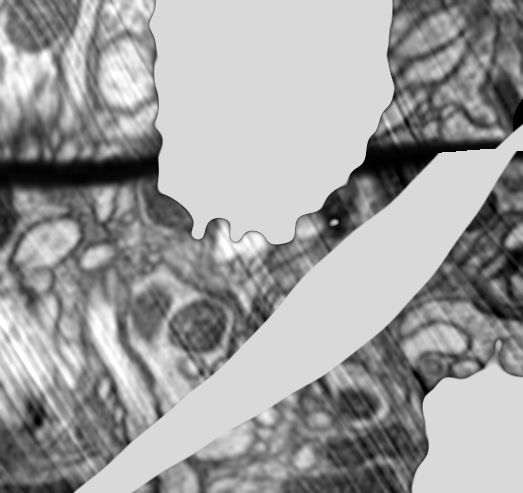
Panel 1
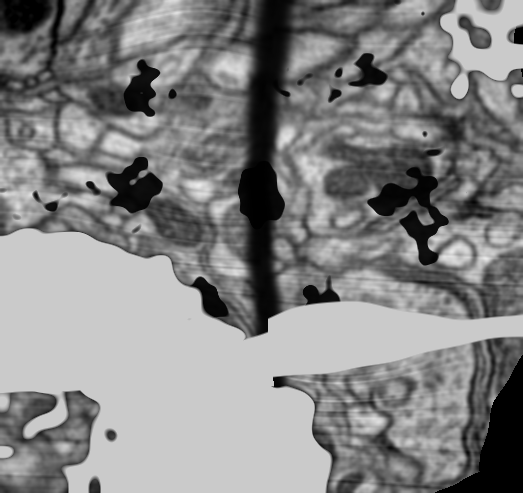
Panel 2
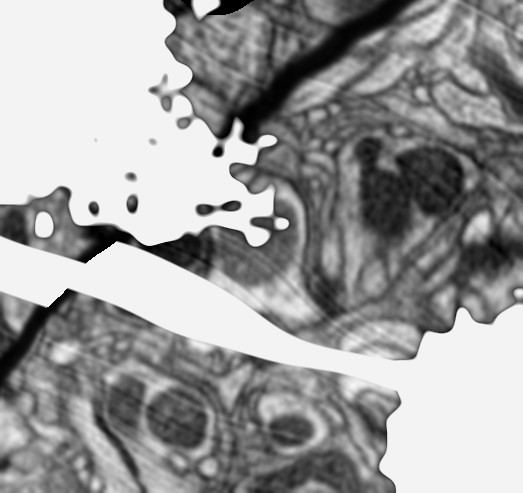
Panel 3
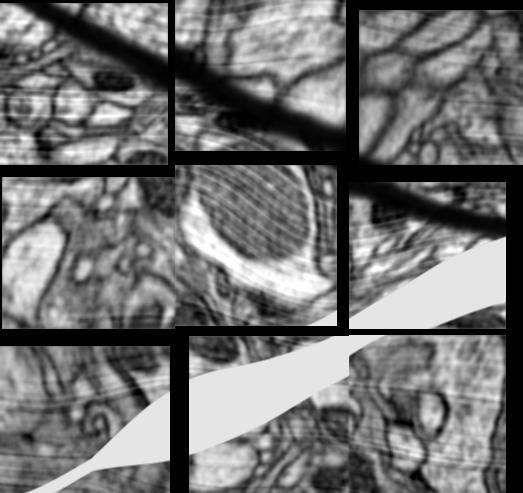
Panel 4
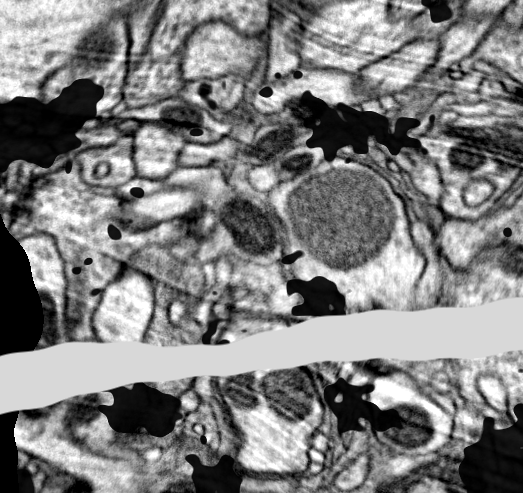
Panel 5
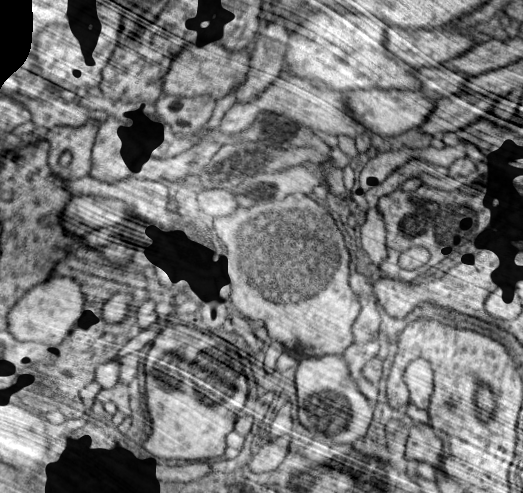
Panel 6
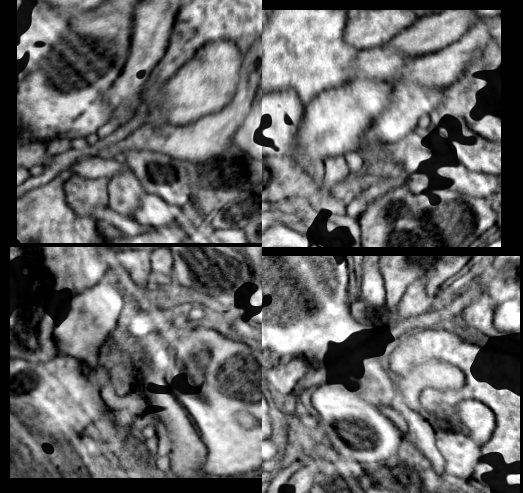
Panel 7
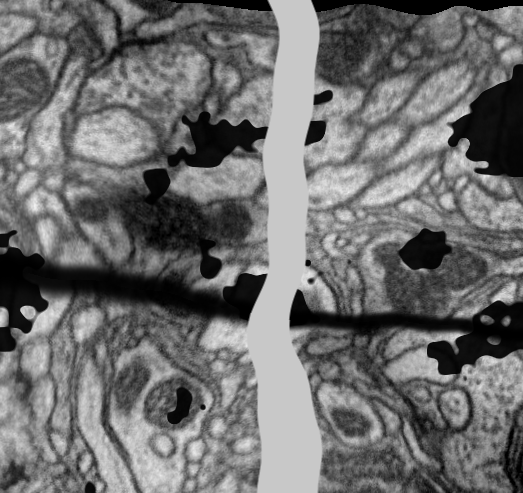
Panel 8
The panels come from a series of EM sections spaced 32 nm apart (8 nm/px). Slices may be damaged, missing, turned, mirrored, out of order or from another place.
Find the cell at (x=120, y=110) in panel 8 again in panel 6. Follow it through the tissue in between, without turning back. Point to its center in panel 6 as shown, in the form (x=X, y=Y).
(x=201, y=70)

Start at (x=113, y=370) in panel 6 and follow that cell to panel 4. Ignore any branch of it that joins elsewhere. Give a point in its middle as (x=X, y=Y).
(x=84, y=389)

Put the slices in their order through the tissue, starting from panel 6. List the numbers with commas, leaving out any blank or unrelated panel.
6, 5, 2, 4, 7, 3, 1, 8

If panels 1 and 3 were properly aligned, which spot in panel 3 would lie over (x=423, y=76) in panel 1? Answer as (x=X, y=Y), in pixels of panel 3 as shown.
(x=408, y=41)

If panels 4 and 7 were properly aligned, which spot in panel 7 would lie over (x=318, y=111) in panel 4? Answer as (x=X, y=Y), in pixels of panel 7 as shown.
(x=342, y=120)

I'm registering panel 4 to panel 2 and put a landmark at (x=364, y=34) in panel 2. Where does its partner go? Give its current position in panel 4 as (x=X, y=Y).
(x=411, y=89)

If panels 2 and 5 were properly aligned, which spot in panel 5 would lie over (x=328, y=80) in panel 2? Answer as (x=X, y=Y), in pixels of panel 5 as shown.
(x=425, y=81)

